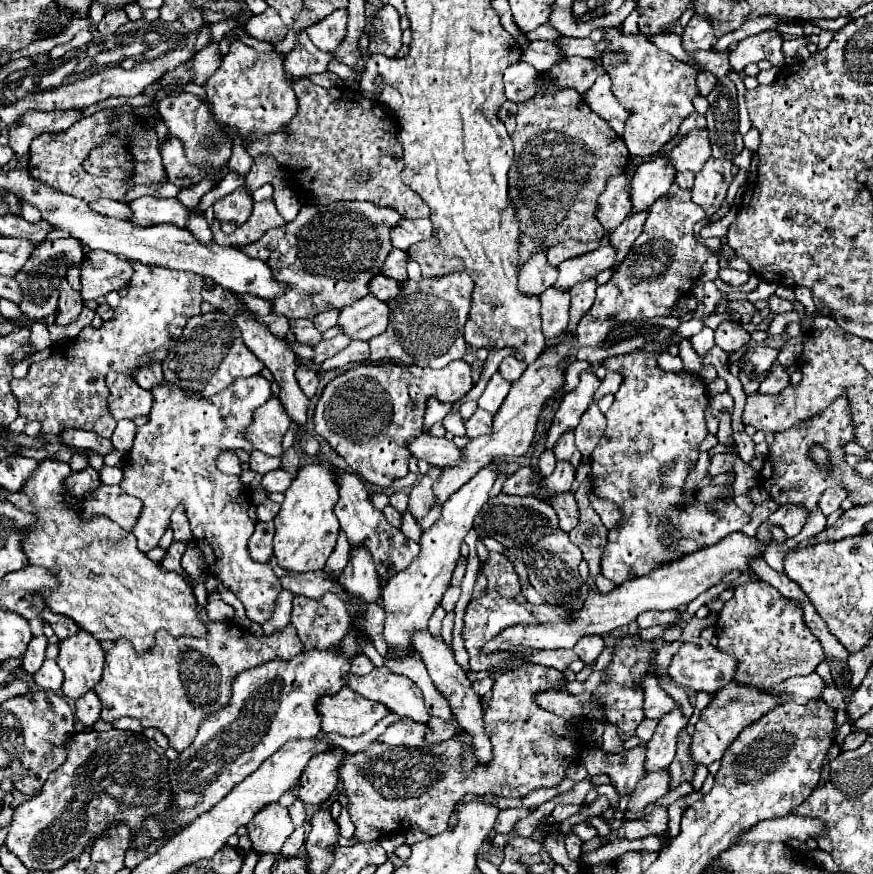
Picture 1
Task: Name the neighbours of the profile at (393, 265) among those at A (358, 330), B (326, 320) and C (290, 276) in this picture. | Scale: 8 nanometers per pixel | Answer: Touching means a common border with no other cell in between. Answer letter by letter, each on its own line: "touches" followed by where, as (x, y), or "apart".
A: apart
B: apart
C: touches (385, 258)

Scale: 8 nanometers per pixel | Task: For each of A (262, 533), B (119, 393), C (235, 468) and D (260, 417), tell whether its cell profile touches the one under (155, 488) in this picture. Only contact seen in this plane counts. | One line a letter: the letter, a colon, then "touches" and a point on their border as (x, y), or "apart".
A: touches (248, 549)
B: touches (152, 402)
C: touches (221, 470)
D: touches (251, 422)

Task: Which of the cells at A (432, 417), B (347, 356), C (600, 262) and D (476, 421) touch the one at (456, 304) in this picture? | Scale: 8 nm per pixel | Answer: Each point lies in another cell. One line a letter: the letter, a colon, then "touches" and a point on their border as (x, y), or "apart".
A: apart
B: touches (369, 351)
C: apart
D: apart

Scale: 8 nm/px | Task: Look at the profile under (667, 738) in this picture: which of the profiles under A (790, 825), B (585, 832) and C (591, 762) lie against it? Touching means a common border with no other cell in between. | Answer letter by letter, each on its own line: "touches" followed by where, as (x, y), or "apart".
A: apart
B: apart
C: touches (644, 760)

